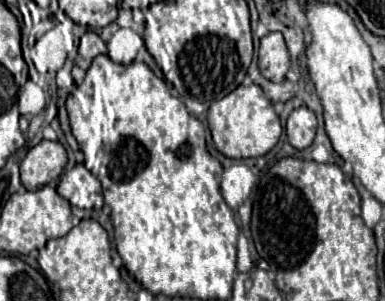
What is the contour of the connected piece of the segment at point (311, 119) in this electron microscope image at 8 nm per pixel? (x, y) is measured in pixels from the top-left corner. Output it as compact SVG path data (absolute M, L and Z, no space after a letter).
M306 106L292 110L288 120L286 120L286 136L288 136L288 142L294 148L298 148L298 150L308 148L312 144L314 136L316 136L316 116L314 116L314 112L308 110Z

